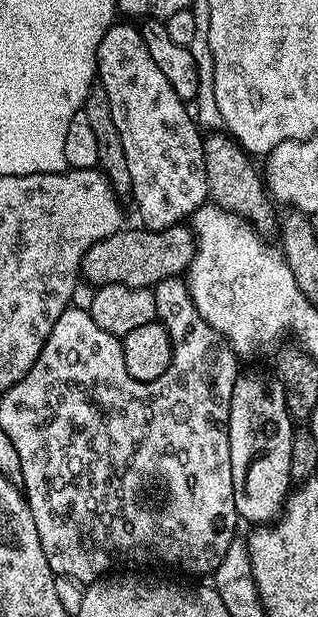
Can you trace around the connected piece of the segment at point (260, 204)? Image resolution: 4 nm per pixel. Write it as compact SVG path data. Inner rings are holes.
M210 133L203 138L204 145L204 169L206 170L206 184L210 190L208 199L218 207L222 207L225 211L231 211L246 220L252 227L257 227L259 231L266 233L274 223L275 204L272 202L271 196L268 194L264 186L264 175L253 158L246 154L238 142L231 139L226 133Z

